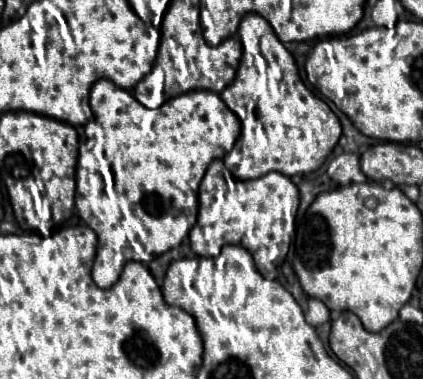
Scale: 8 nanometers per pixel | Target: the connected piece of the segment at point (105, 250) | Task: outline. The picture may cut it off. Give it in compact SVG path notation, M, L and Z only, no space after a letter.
M98 79L90 91L89 98L90 109L93 113L92 118L84 125L84 137L80 141L78 149L78 163L76 167L76 196L75 207L78 216L83 222L98 235L98 253L94 259L92 266L92 279L100 289L108 289L112 287L120 273L122 267L128 261L140 261L140 263L150 263L155 257L176 249L184 237L188 237L192 225L196 223L196 213L198 213L198 185L208 169L208 165L214 159L222 159L236 143L238 135L240 135L240 119L224 105L224 101L220 99L218 93L212 91L188 91L182 93L170 101L166 101L160 109L146 109L144 105L140 105L126 89L120 89L118 85L110 83L108 79Z

